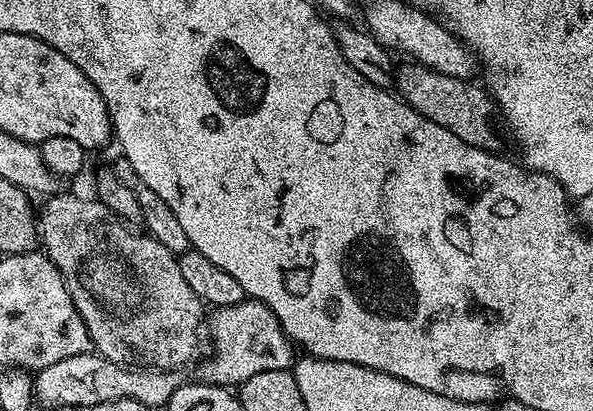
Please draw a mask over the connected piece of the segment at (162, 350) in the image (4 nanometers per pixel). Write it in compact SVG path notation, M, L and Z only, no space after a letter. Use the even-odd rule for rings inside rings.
M62 192L46 197L44 202L45 207L42 210L40 207L37 220L39 246L43 253L53 261L55 268L59 268L59 272L67 284L67 292L71 296L79 316L83 316L83 324L89 333L92 349L96 353L102 354L107 360L130 368L152 368L154 370L177 372L180 371L180 366L185 366L188 362L195 361L194 363L196 363L202 357L201 332L203 336L203 323L207 318L207 310L201 298L195 296L195 292L191 292L187 280L183 280L183 272L179 272L179 264L177 263L178 255L172 254L167 248L163 248L163 244L159 244L159 240L150 238L148 233L140 232L141 234L136 234L133 231L136 229L132 225L122 222L119 216L115 216L115 212L111 212L111 208L107 208L102 202L98 202L96 197L80 198L77 194Z

